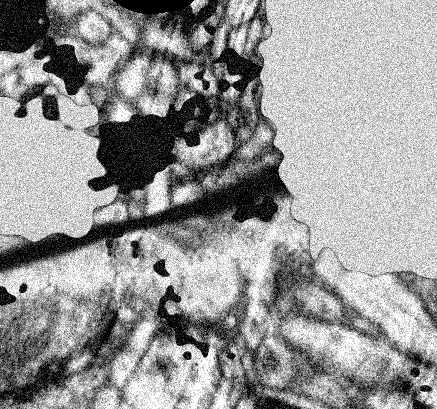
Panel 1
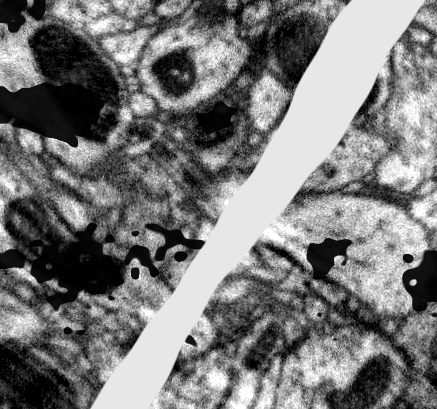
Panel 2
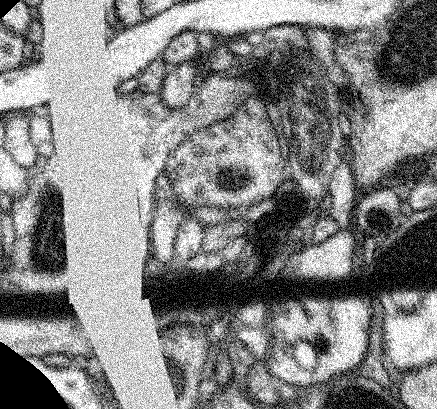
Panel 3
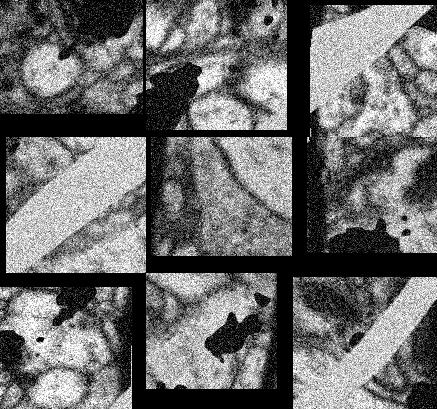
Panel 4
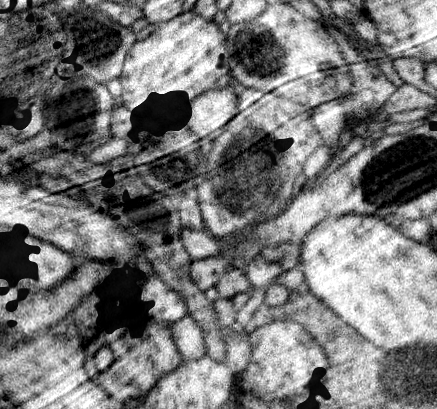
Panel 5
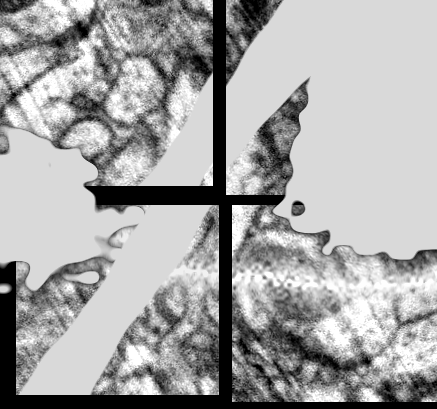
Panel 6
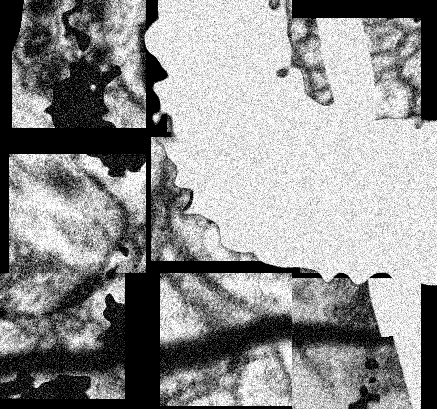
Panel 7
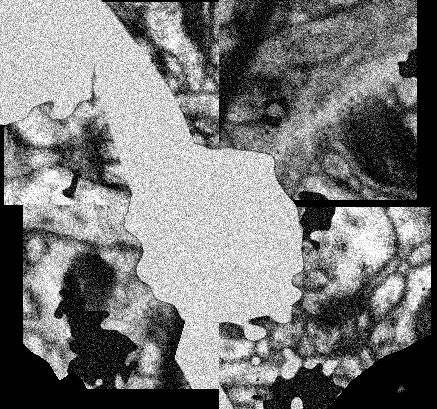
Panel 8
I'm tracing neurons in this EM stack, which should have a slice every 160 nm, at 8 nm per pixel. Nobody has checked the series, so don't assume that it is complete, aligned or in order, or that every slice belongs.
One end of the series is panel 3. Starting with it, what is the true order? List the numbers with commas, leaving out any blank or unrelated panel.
3, 1, 7, 6, 4, 5, 8, 2

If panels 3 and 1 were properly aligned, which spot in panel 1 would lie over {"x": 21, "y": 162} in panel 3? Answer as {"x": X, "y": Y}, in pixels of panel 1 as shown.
{"x": 140, "y": 108}

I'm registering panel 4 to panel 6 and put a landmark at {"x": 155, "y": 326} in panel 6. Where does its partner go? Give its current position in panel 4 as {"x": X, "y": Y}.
{"x": 196, "y": 156}

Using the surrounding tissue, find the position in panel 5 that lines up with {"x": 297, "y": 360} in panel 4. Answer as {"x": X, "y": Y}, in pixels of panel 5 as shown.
{"x": 124, "y": 226}

